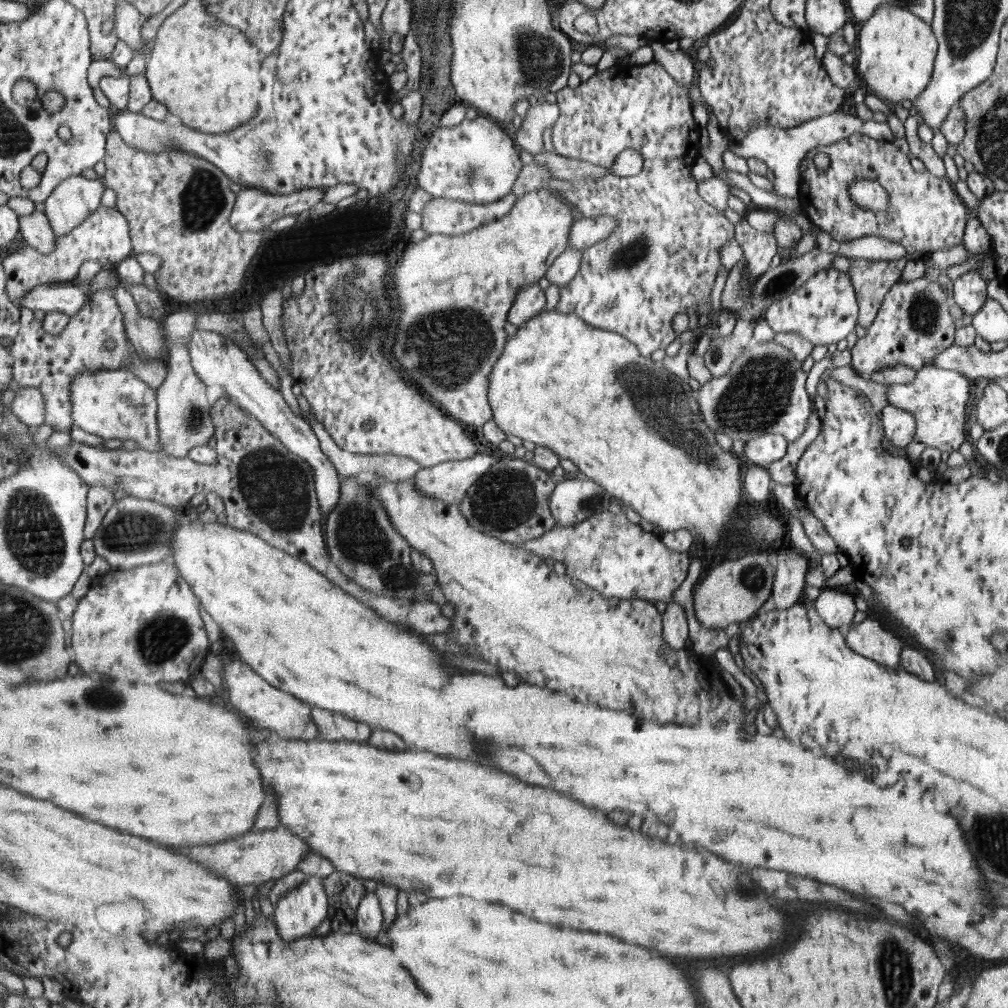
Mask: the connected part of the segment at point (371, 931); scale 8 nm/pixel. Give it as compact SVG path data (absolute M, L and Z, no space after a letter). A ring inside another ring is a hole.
M366 892L352 920L352 930L362 938L370 938L372 941L377 934L380 934L383 920L383 912L376 892Z

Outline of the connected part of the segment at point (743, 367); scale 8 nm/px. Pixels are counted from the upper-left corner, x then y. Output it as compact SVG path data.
M752 342L731 365L725 376L712 378L701 385L696 396L701 406L702 417L714 433L728 434L732 440L750 441L764 433L782 434L788 442L796 441L806 430L808 418L813 412L813 400L806 390L807 373L802 371L802 363L793 358L794 354L780 343Z

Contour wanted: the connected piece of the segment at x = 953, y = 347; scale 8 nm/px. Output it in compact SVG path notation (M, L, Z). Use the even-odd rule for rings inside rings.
M952 343L936 357L933 365L937 368L961 373L974 381L987 376L985 353L974 344L958 346L958 344Z

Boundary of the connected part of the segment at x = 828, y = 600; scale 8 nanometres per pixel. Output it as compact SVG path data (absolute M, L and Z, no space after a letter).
M825 588L814 601L814 608L828 626L845 630L851 626L858 610L854 599L848 593Z

